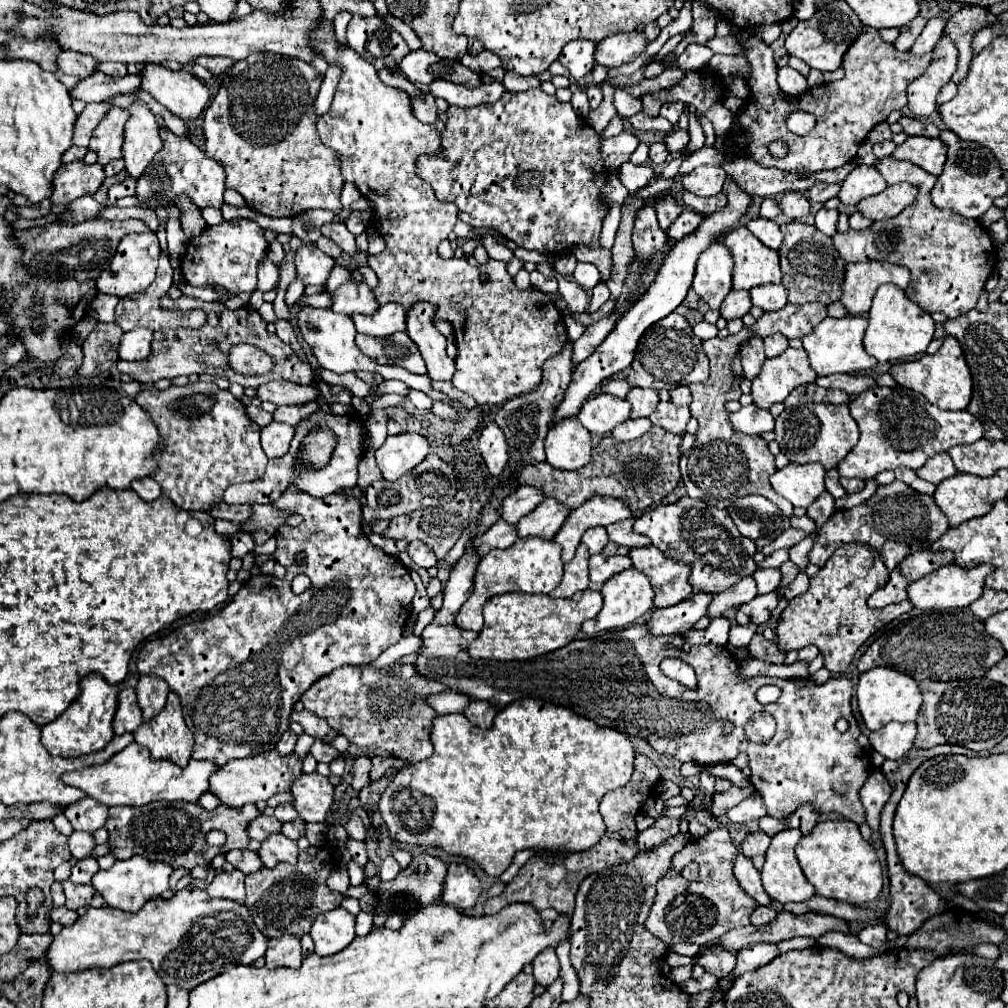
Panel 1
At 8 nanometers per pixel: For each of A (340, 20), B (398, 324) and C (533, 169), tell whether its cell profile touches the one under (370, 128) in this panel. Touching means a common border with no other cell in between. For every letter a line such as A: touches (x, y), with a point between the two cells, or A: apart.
A: touches (336, 35)
B: touches (395, 303)
C: touches (428, 182)

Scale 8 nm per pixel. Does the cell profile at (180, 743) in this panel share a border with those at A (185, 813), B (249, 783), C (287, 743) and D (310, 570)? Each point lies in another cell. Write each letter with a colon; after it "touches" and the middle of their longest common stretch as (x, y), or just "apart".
A: apart
B: apart
C: apart
D: touches (184, 720)

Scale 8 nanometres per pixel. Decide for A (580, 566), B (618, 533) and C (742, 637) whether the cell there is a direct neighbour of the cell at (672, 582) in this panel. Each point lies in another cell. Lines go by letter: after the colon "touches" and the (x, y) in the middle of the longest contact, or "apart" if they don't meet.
A: apart
B: touches (640, 546)
C: apart

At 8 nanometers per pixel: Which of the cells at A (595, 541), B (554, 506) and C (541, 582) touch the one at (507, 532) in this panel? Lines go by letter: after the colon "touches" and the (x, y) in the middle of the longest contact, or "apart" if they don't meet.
A: apart
B: touches (516, 530)
C: touches (501, 548)

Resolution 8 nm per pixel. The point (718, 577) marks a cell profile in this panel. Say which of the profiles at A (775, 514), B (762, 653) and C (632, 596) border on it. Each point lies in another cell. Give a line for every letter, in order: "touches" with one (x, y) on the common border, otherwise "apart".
A: touches (736, 526)
B: apart
C: apart

